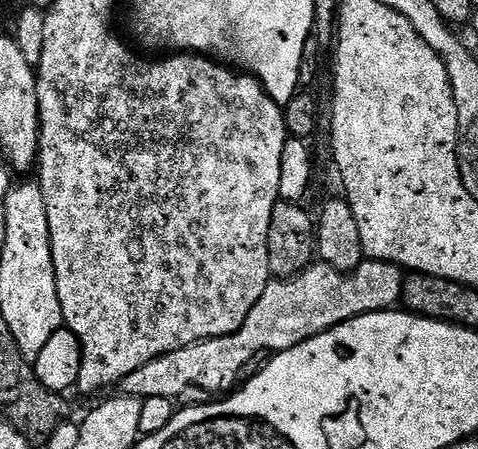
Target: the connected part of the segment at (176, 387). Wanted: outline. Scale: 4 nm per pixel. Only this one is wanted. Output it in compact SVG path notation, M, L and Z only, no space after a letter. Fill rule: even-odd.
M369 258L363 259L362 263L356 265L353 272L337 272L332 266L315 262L298 276L271 279L264 294L260 294L260 302L252 306L252 314L244 318L244 326L240 326L240 330L220 338L201 340L180 350L172 350L172 354L164 354L160 358L152 358L152 362L140 366L140 370L135 370L133 374L128 374L128 378L122 380L121 395L137 396L141 401L148 398L168 398L177 401L178 396L189 388L208 390L211 394L229 393L243 379L248 362L252 362L252 358L283 352L316 334L324 334L332 330L332 326L340 326L357 316L369 312L391 311L402 299L403 279L403 269L398 265L390 264L387 260Z

